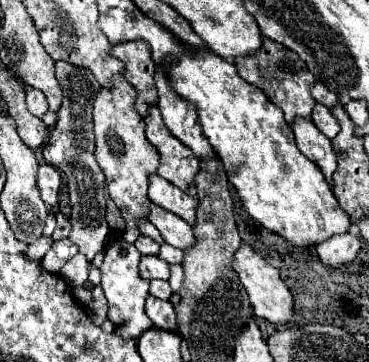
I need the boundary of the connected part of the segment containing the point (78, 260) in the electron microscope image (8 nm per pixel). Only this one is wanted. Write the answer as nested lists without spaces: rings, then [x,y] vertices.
[[[77,253],[73,259],[69,259],[63,269],[61,269],[61,279],[65,279],[65,283],[69,287],[79,287],[87,283],[87,269],[89,269],[89,261]]]

